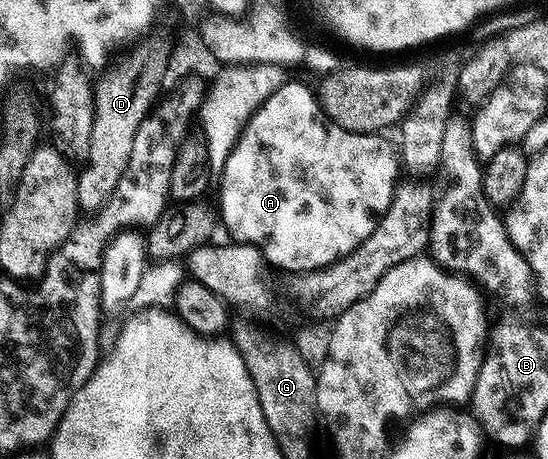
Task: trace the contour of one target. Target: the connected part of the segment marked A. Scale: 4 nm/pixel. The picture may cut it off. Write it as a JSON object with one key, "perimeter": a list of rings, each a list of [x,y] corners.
{"perimeter":[[[288,81],[263,102],[255,115],[246,125],[245,130],[239,135],[239,140],[235,142],[235,148],[229,153],[229,161],[225,161],[219,183],[219,203],[217,202],[217,211],[221,216],[221,223],[227,226],[227,231],[232,240],[236,243],[248,243],[251,247],[259,250],[260,256],[267,259],[275,267],[280,267],[283,273],[302,273],[305,271],[319,271],[323,267],[328,267],[331,263],[336,263],[338,259],[344,259],[353,249],[357,249],[373,233],[373,229],[379,224],[379,218],[389,209],[391,198],[395,192],[401,176],[401,159],[397,154],[396,148],[391,148],[391,143],[382,134],[362,135],[341,129],[335,123],[328,119],[322,107],[319,106],[319,100],[316,92],[311,91],[303,83]]]}

